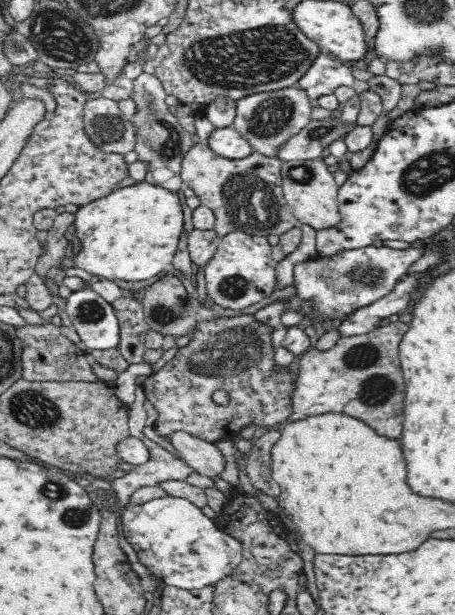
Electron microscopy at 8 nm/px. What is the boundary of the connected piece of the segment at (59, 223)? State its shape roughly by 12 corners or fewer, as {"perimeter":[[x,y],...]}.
{"perimeter":[[56,213],[39,255],[35,274],[57,266],[70,250],[66,229],[75,214]]}

